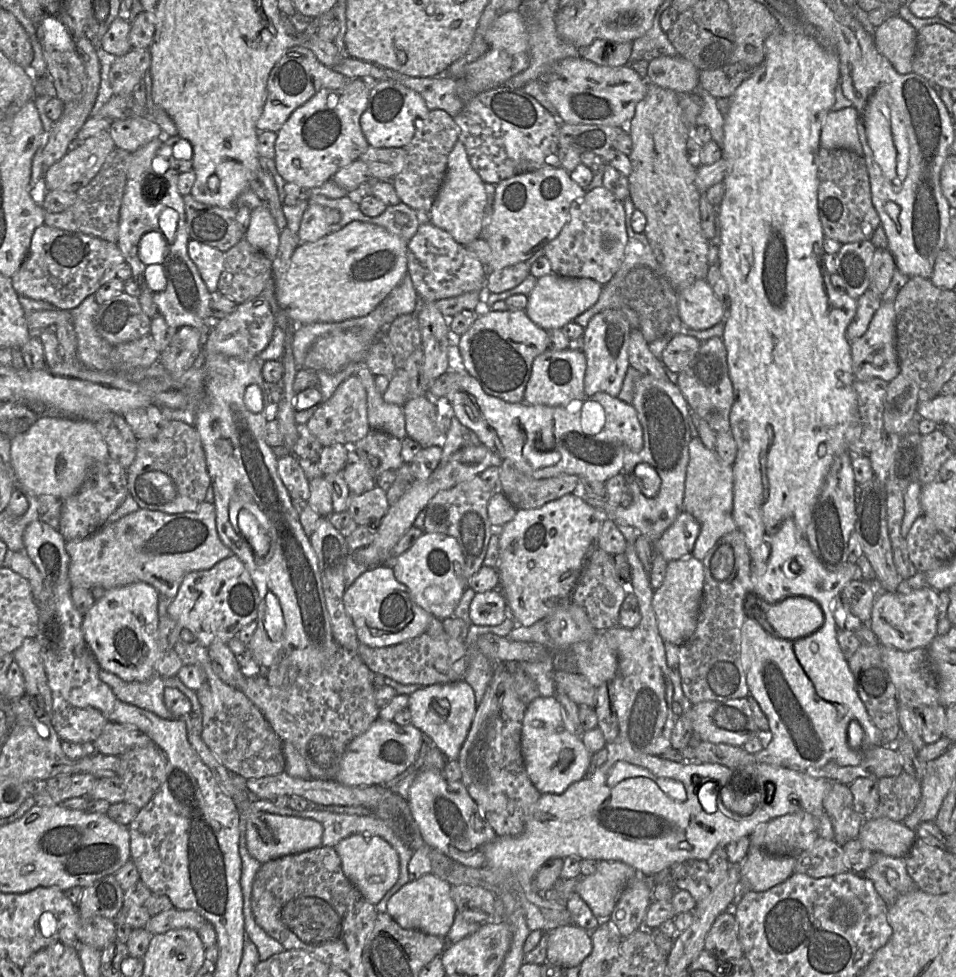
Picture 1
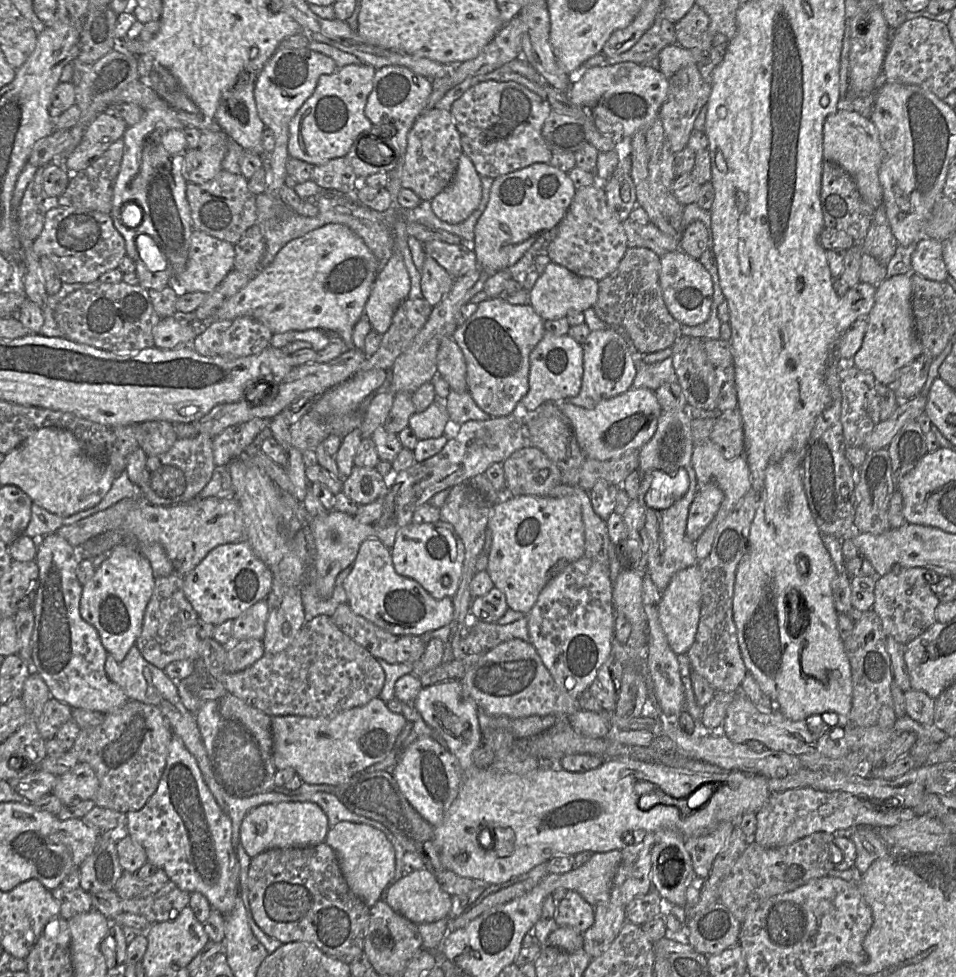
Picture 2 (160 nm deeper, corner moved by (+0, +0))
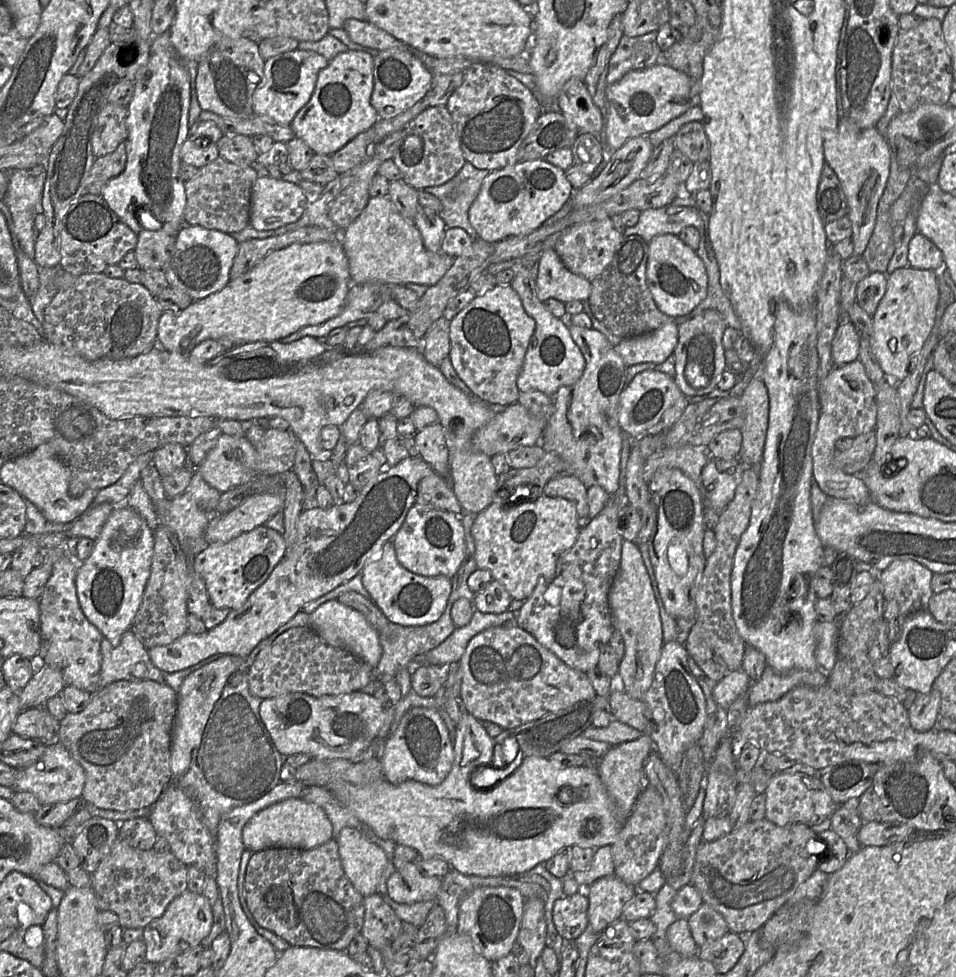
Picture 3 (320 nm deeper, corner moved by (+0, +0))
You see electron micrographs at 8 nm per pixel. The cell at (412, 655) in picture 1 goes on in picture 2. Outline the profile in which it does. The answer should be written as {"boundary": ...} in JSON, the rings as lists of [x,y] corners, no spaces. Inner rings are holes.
{"boundary":[[[347,602],[330,616],[335,625],[376,659],[390,664],[417,662],[426,643],[421,636],[393,635],[353,612]]]}

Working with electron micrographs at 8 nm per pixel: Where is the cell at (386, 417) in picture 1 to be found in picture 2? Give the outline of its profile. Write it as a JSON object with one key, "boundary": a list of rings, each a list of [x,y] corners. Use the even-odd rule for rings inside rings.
{"boundary":[[[327,224],[313,231],[310,231],[303,237],[294,239],[288,242],[275,256],[273,261],[259,271],[249,282],[227,302],[225,302],[215,313],[206,321],[198,320],[193,312],[185,314],[177,314],[175,316],[166,317],[159,321],[159,323],[153,328],[154,346],[160,349],[173,349],[177,346],[191,346],[193,340],[200,335],[204,330],[213,322],[221,320],[232,320],[238,317],[250,317],[264,326],[266,326],[273,334],[285,333],[289,331],[304,331],[309,329],[319,329],[326,333],[331,333],[341,338],[345,343],[347,350],[356,348],[352,343],[352,331],[355,324],[364,314],[364,308],[371,294],[372,286],[376,280],[378,274],[379,265],[378,262],[364,243],[364,241],[357,236],[351,229],[343,224]]]}

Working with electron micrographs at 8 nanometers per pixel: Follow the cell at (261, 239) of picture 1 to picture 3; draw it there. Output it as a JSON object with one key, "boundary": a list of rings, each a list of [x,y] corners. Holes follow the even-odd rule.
{"boundary":[[[297,48],[266,59],[263,80],[252,97],[253,113],[267,117],[277,124],[290,125],[297,112],[310,100],[318,73],[328,64],[329,61],[321,54]]]}

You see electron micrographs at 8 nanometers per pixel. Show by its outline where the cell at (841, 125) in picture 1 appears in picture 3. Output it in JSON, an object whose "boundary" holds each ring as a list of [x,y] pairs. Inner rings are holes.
{"boundary":[[[841,116],[835,136],[824,139],[825,162],[836,173],[844,191],[852,225],[853,255],[861,255],[873,232],[877,207],[890,172],[891,148],[875,127],[861,129]]]}

